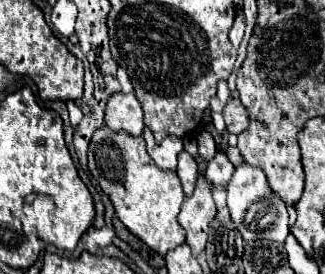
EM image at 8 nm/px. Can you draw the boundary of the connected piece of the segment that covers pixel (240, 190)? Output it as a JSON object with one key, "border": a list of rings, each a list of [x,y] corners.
{"border":[[[244,163],[234,171],[230,187],[228,187],[228,209],[230,209],[236,229],[242,233],[244,241],[270,239],[276,243],[284,243],[286,235],[290,233],[286,203],[278,195],[274,195],[274,191],[266,183],[264,171],[254,165]]]}

